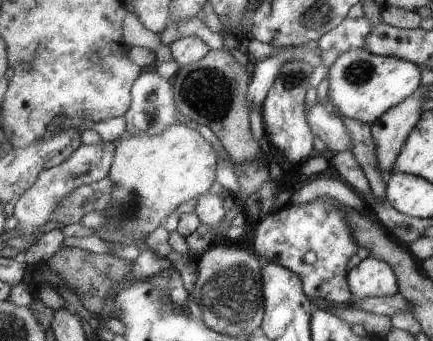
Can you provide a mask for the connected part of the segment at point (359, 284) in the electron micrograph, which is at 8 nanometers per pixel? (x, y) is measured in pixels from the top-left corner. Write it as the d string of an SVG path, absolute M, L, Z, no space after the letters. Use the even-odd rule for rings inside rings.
M369 255L349 271L349 285L354 296L389 297L400 291L397 272L387 260Z

